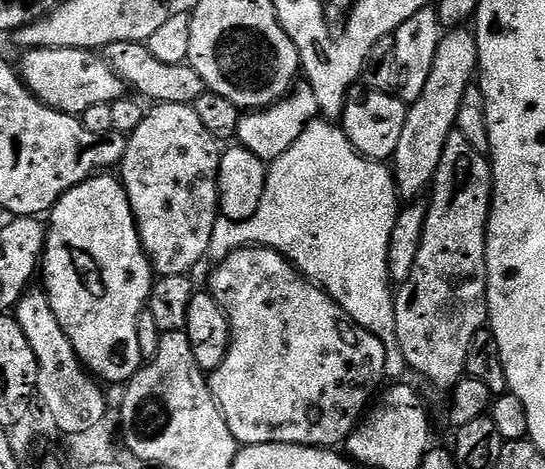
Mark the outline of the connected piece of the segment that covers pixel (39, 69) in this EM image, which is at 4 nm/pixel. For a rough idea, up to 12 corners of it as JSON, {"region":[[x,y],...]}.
{"region":[[41,48],[17,69],[62,114],[124,97],[98,53]]}

